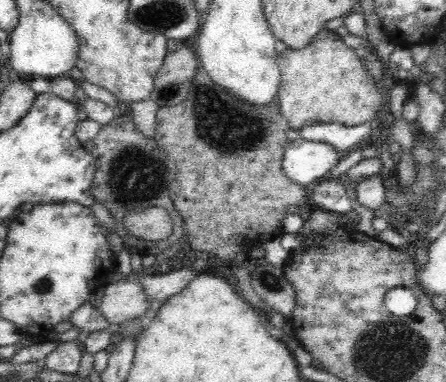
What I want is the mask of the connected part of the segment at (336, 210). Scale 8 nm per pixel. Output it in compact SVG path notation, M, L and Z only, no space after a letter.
M337 177L321 179L313 188L313 202L321 211L329 214L352 213L351 200Z

